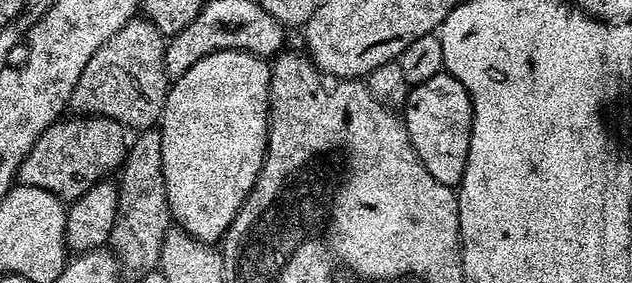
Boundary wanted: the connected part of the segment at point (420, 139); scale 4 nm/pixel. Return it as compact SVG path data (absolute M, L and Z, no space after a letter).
M447 71L434 75L434 79L426 79L426 83L411 86L402 106L402 120L426 171L430 171L438 183L459 186L466 171L472 134L472 97L466 87Z

